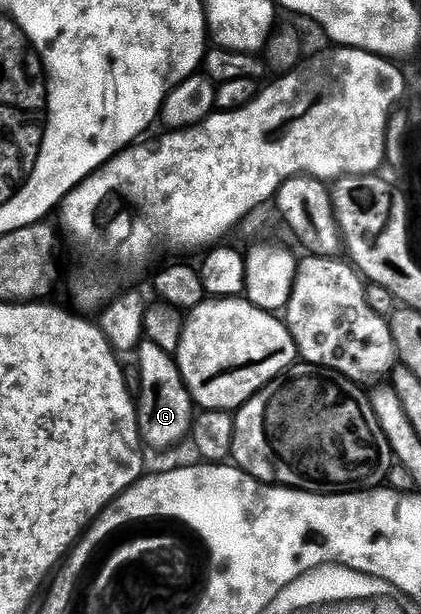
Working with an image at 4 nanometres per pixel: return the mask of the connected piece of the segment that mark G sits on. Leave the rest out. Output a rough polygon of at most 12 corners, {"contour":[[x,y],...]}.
{"contour":[[137,350],[139,435],[148,450],[186,442],[197,406],[178,360]]}

